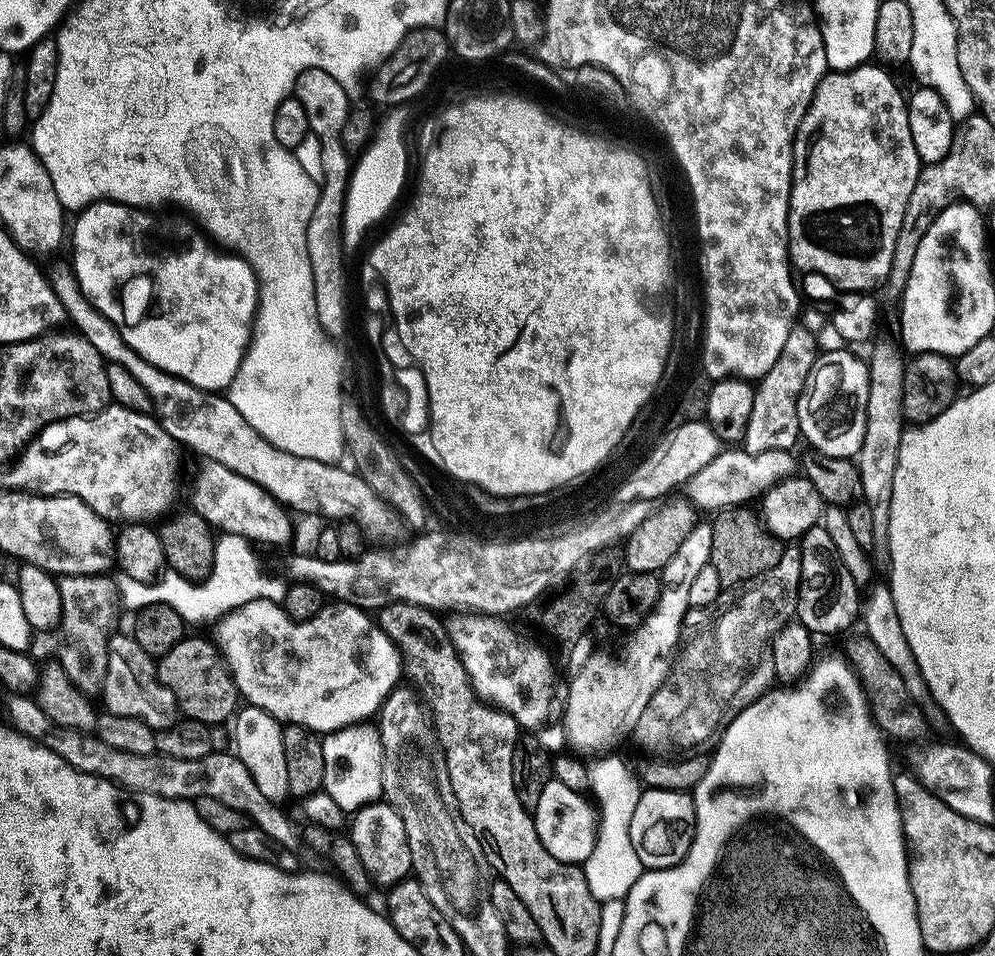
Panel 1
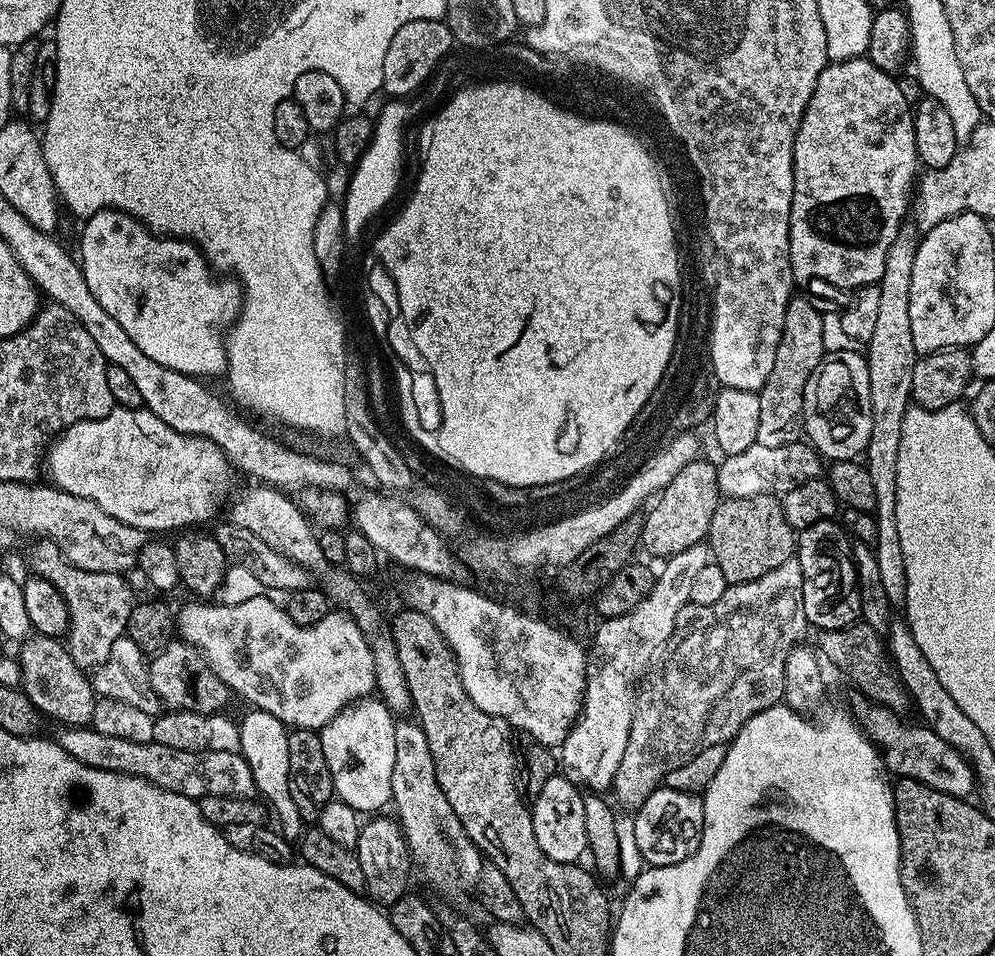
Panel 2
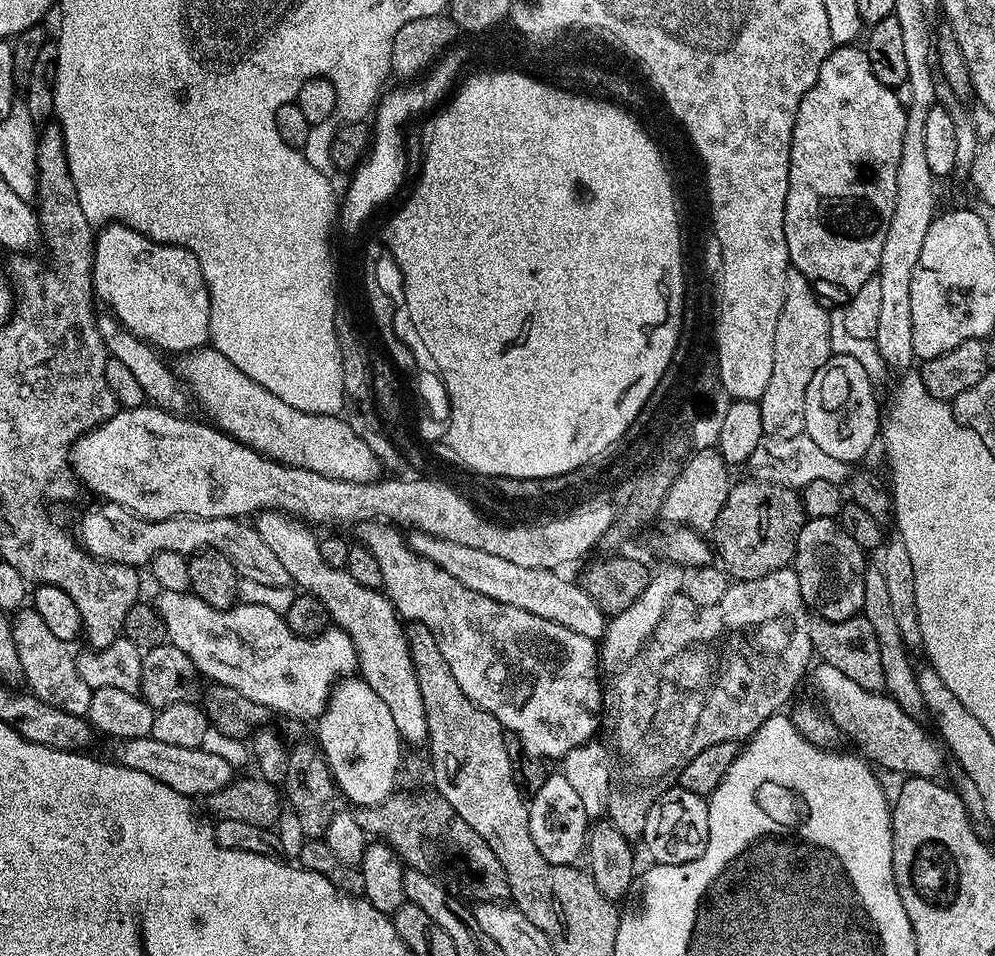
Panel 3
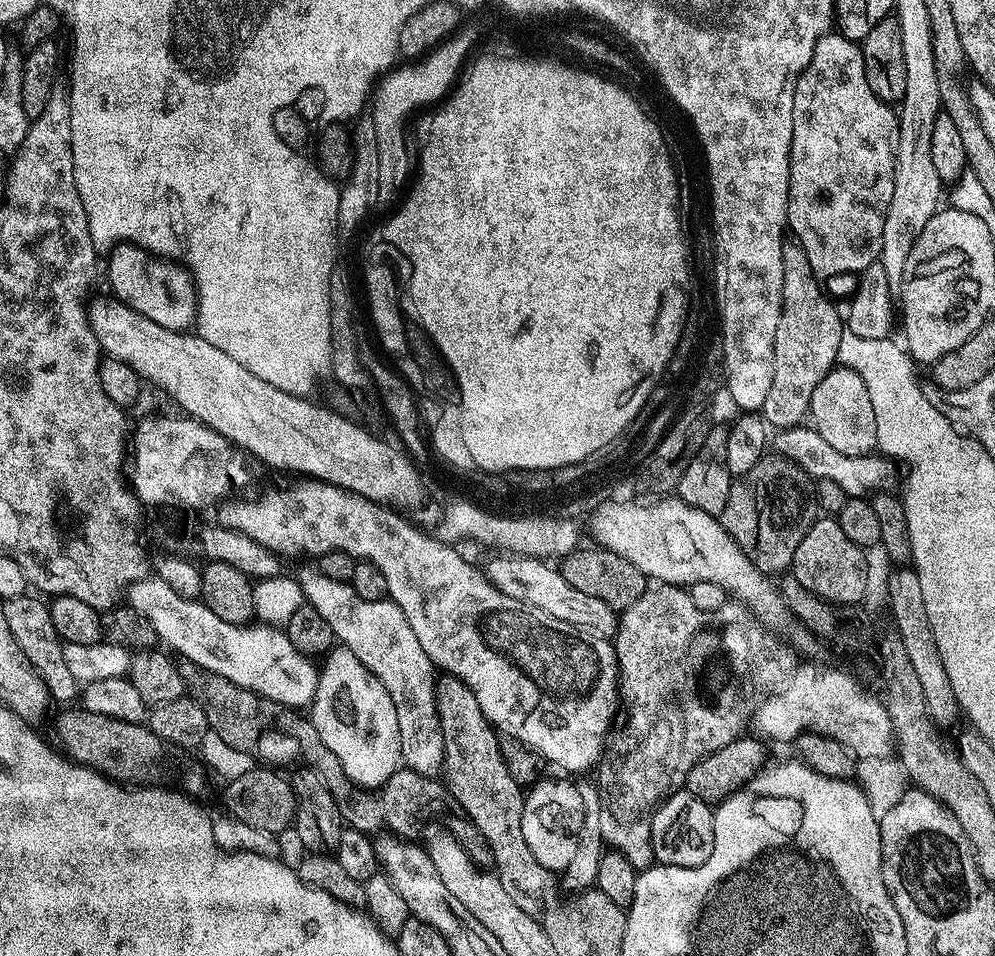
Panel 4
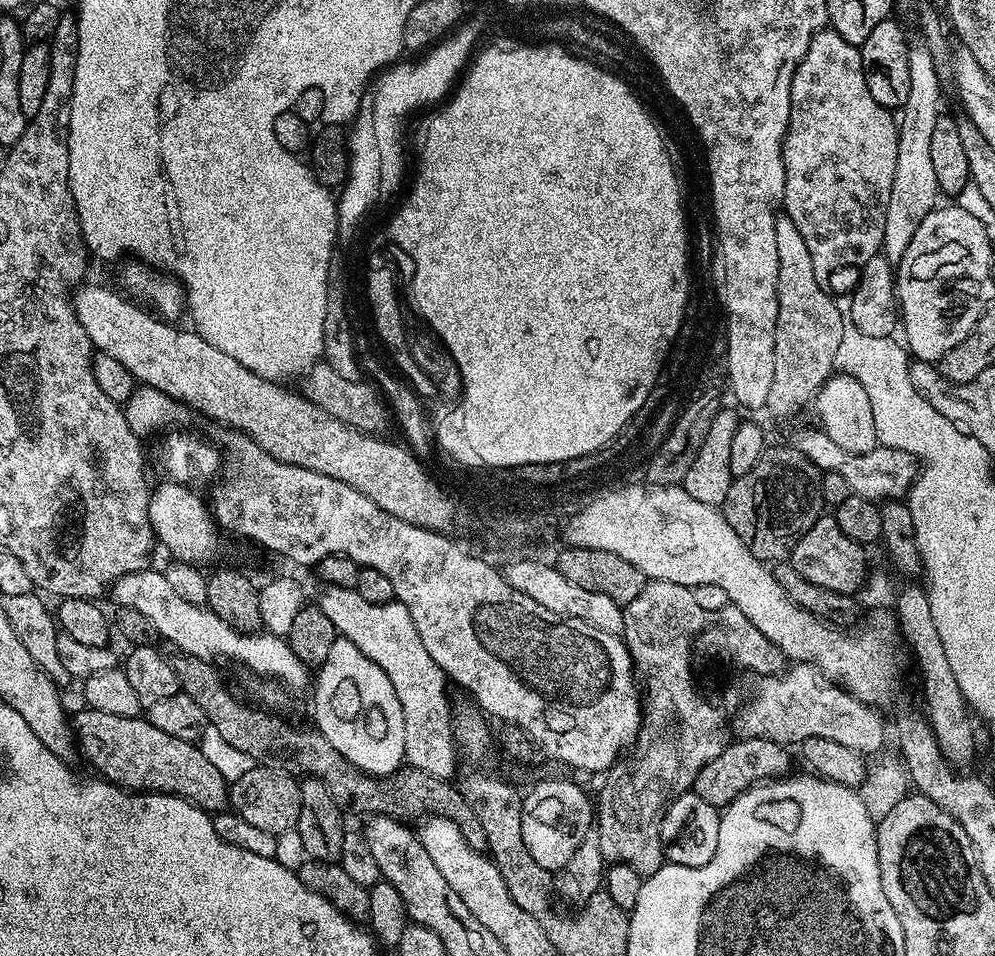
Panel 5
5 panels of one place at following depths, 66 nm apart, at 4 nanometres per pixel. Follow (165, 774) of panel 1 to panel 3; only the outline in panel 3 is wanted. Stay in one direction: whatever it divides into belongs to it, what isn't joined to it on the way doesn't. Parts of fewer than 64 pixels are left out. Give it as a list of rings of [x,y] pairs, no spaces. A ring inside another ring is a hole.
[[[153,736],[116,740],[113,743],[111,759],[115,763],[142,770],[142,774],[150,774],[158,782],[170,786],[170,790],[178,790],[178,794],[189,798],[206,798],[218,790],[222,790],[234,779],[234,769],[226,758],[217,758],[203,748],[190,746],[170,746],[167,742],[158,742]]]

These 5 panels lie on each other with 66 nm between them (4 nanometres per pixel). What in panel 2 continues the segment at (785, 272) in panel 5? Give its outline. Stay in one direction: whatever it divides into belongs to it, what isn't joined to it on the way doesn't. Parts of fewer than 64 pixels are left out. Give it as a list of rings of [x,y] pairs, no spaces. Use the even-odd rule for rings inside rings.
[[[800,294],[788,301],[786,318],[782,326],[782,338],[778,342],[778,354],[774,354],[774,370],[770,378],[761,386],[759,394],[762,402],[758,421],[758,438],[762,446],[786,446],[799,441],[804,430],[804,391],[810,374],[819,366],[826,355],[824,348],[824,320],[820,312]]]

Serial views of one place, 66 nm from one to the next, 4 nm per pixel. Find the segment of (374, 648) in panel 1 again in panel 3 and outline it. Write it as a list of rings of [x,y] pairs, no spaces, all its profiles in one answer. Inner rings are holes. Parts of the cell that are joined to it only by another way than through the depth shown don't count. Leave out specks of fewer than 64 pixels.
[[[161,591],[159,595],[154,600],[154,607],[166,626],[168,640],[178,646],[178,650],[182,650],[182,654],[186,654],[190,662],[194,662],[201,677],[222,686],[234,686],[238,694],[246,694],[246,698],[266,706],[269,713],[281,712],[282,715],[293,716],[296,720],[319,721],[337,681],[351,677],[357,671],[354,642],[341,628],[329,626],[317,636],[299,636],[294,634],[294,630],[290,630],[283,615],[270,610],[270,606],[240,602],[230,608],[215,608],[206,606],[206,602],[193,596],[191,591]]]

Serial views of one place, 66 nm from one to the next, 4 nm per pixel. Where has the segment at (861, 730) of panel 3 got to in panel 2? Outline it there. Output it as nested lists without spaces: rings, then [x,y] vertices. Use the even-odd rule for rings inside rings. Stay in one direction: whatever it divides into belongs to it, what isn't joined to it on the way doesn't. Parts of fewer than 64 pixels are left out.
[[[853,695],[852,704],[856,707],[855,719],[858,721],[868,739],[880,749],[885,765],[893,777],[914,778],[934,790],[942,790],[942,794],[950,794],[959,800],[968,800],[977,791],[976,775],[972,773],[972,765],[967,758],[950,742],[942,742],[934,730],[923,723],[911,724],[899,712],[892,712],[880,704]]]

